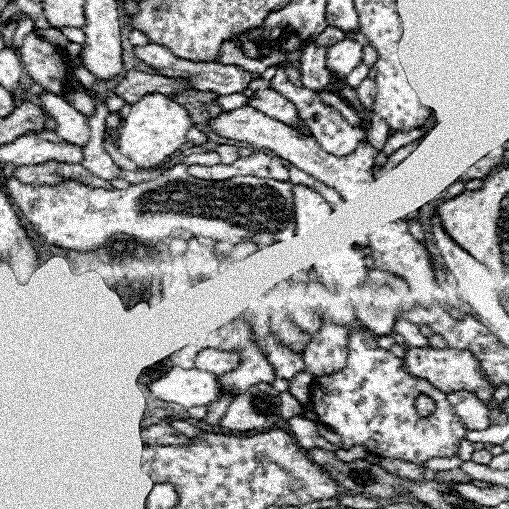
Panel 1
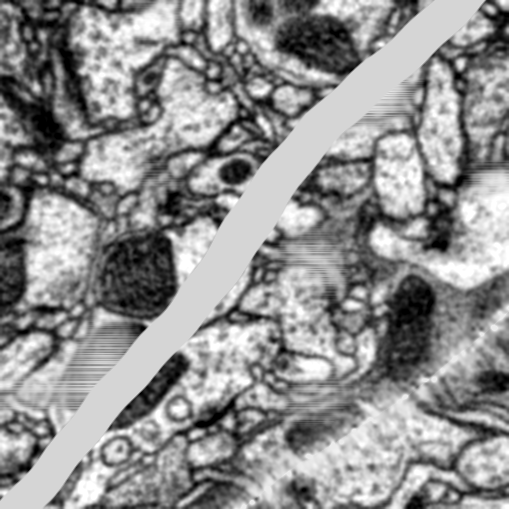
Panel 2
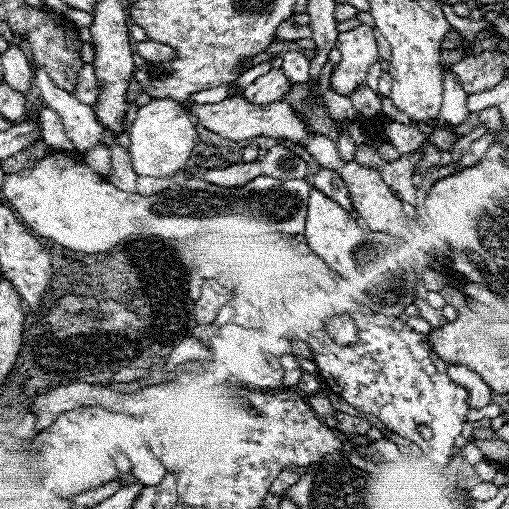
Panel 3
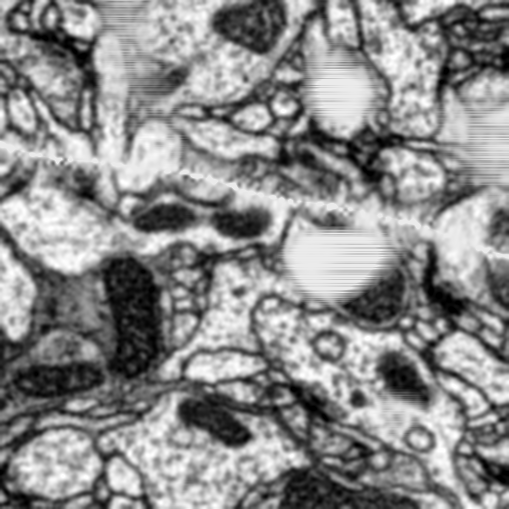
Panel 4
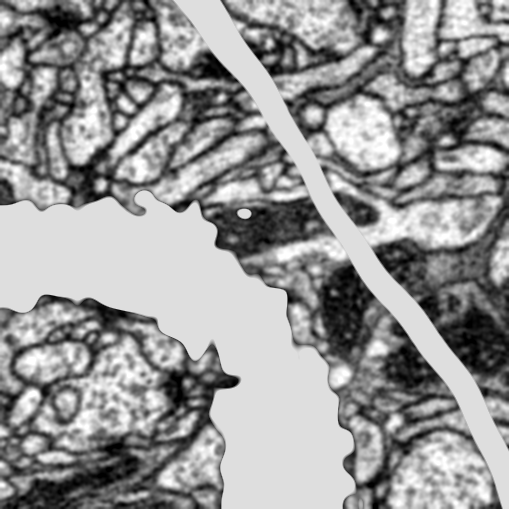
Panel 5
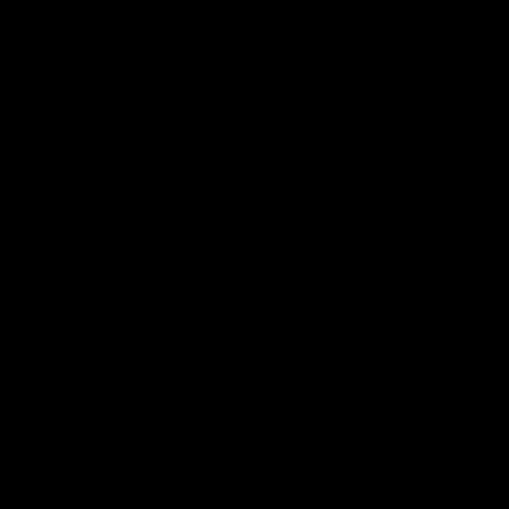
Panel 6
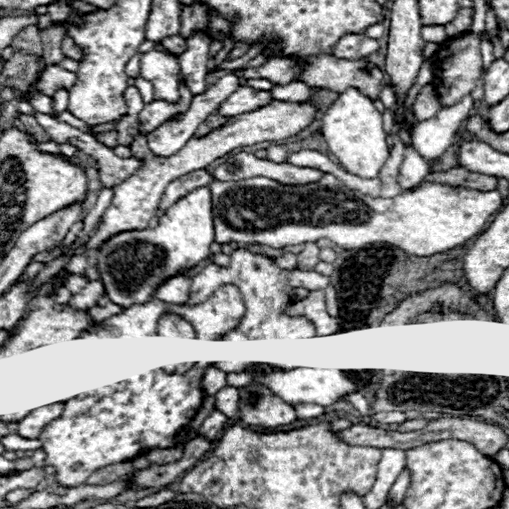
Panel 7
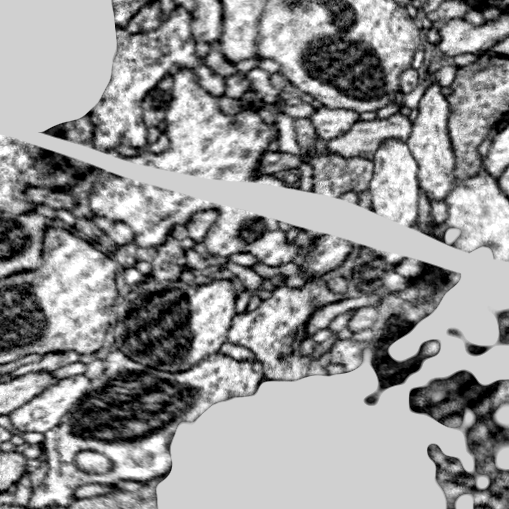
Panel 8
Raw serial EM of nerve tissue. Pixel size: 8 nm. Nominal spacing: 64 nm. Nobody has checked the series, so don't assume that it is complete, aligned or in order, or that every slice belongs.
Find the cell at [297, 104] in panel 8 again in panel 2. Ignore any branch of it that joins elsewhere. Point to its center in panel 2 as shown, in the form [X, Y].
[257, 89]

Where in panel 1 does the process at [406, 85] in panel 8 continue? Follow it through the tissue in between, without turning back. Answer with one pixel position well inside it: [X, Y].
[229, 80]

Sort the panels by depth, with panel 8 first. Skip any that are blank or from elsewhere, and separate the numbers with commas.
8, 2, 4, 3, 7, 1, 5

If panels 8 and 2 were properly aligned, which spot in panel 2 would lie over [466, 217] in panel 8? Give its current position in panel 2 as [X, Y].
[477, 207]

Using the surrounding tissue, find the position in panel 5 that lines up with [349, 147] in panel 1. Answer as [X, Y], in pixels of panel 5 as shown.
[136, 178]

